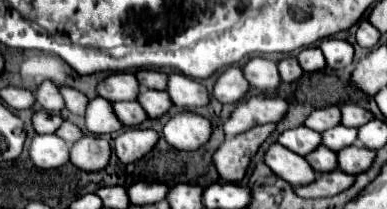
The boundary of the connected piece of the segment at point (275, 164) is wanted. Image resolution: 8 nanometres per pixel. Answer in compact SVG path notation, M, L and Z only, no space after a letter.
M281 144L269 146L265 154L265 164L283 180L287 180L291 186L303 186L307 182L315 182L317 172L311 170L307 160L291 150L287 150Z

